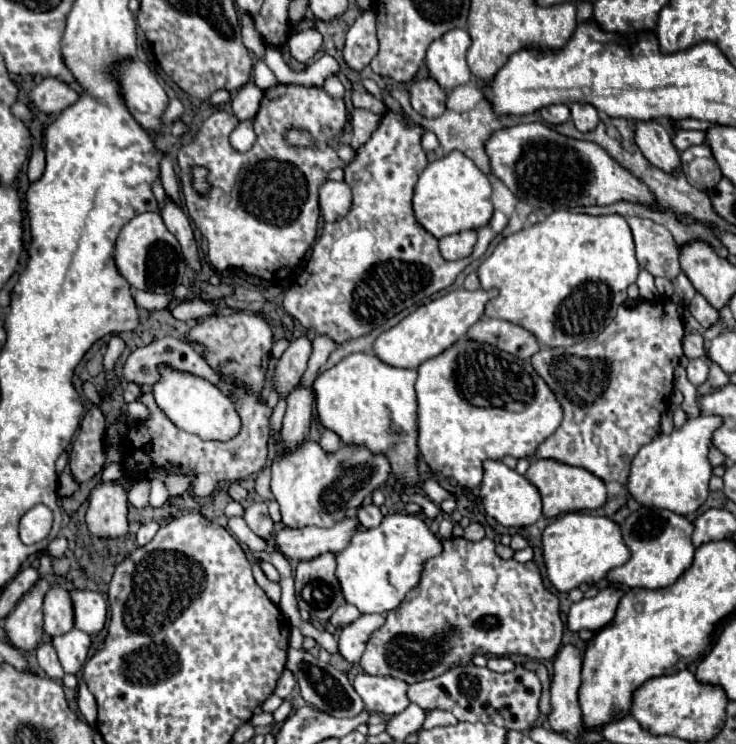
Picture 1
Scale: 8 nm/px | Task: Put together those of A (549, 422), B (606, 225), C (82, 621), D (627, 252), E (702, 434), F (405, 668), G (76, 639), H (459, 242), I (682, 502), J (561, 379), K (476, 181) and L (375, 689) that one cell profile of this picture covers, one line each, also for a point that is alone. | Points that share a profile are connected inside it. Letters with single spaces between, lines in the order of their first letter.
A
B D
C
E I
F
G
H
J
K
L

